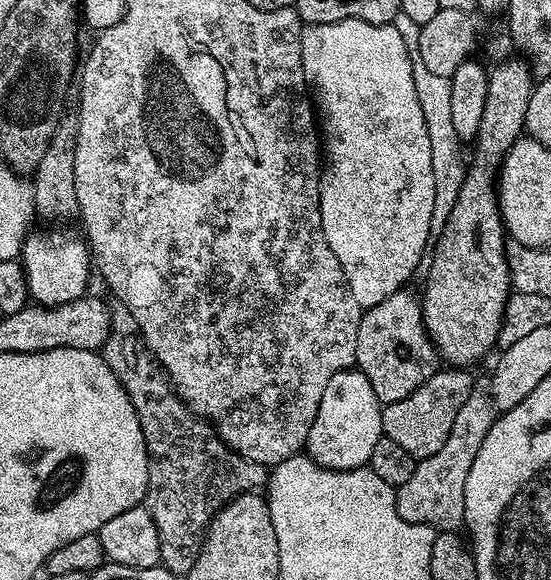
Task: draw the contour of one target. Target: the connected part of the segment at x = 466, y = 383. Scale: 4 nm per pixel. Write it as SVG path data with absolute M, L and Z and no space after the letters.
M446 367L431 375L428 380L412 395L400 399L391 405L382 406L382 431L384 436L392 439L408 451L415 459L428 455L436 455L444 443L448 443L448 435L452 435L452 423L456 423L456 415L460 407L468 399L468 395L476 387L476 381L469 377L462 367Z

